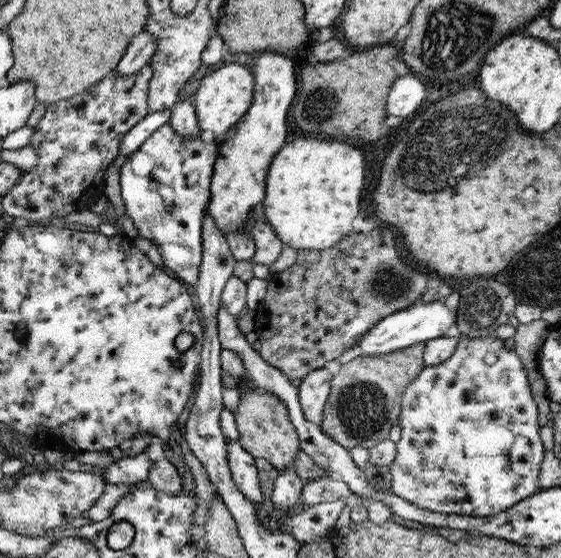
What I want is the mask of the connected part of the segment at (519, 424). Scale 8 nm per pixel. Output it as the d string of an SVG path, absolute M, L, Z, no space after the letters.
M464 337L458 343L454 354L440 365L426 365L419 377L410 383L403 395L403 414L400 415L400 429L396 435L397 452L389 466L392 483L391 492L422 509L436 513L456 513L468 517L491 517L506 511L538 491L538 478L545 458L544 445L540 441L539 406L531 391L527 371L519 356L508 351L503 340L497 337Z

